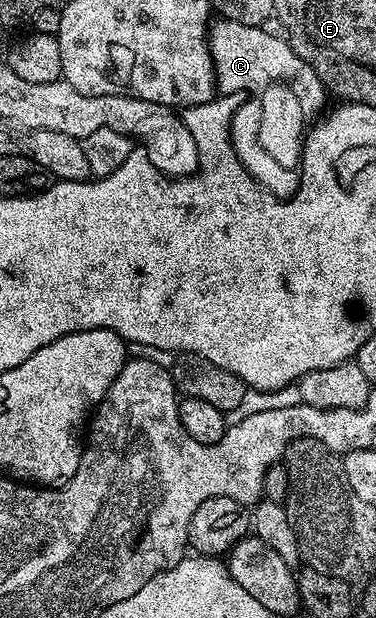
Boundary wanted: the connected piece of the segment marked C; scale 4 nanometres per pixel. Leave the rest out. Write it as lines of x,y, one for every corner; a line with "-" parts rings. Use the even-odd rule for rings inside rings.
219,18
209,28
208,42
214,62
214,82
219,92
258,93
270,84
286,84
299,98
306,113
320,110
328,100
326,86
318,74
292,50
289,43
264,33
261,27
240,25
231,19

